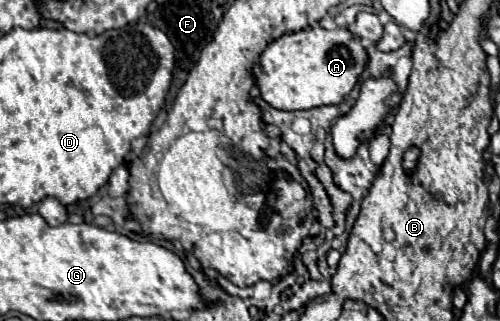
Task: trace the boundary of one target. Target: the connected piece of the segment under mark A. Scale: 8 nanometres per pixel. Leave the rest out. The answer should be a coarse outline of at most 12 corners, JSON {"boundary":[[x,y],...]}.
{"boundary":[[348,29],[270,41],[252,67],[282,111],[340,103],[368,55]]}

